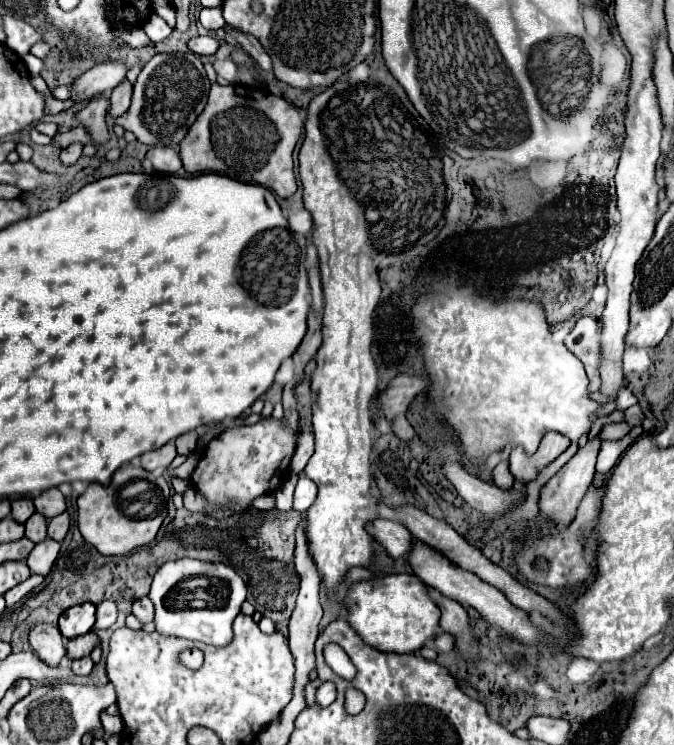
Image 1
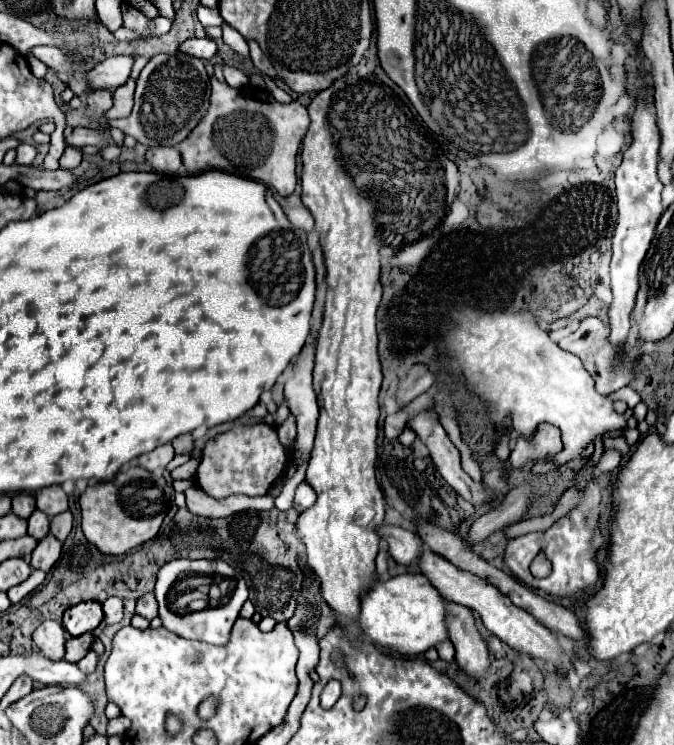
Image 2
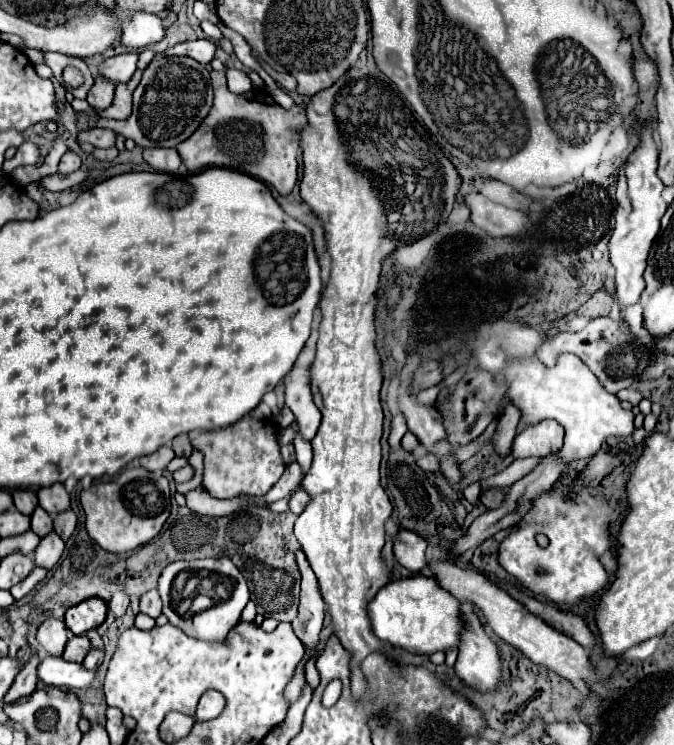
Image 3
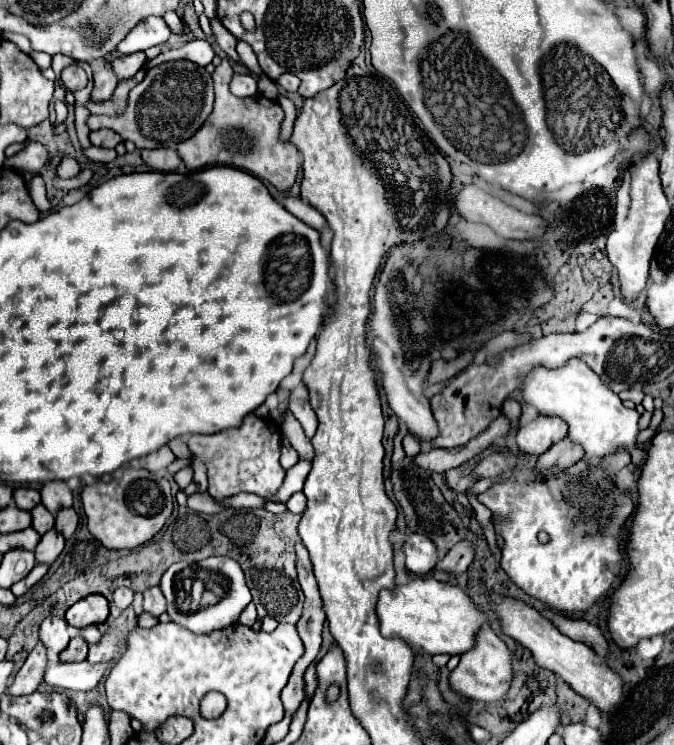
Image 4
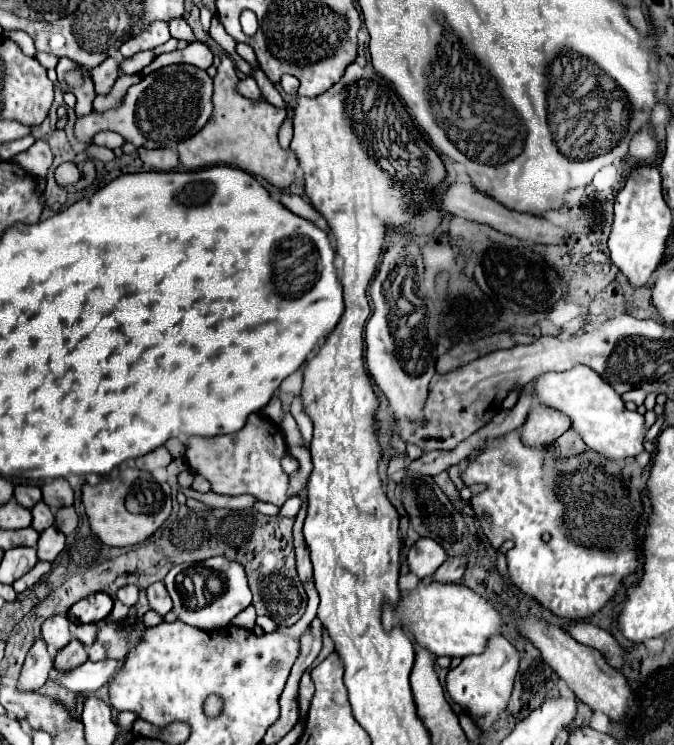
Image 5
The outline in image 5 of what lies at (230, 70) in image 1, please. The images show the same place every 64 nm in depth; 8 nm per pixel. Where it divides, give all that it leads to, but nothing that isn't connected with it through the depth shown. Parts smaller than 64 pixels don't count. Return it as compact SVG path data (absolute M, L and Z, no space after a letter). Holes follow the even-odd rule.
M246 76L246 78L242 78L242 80L238 80L238 86L236 86L236 90L244 96L244 98L250 98L250 100L260 100L260 88L258 88L258 84L256 84L256 80L252 78L252 76Z

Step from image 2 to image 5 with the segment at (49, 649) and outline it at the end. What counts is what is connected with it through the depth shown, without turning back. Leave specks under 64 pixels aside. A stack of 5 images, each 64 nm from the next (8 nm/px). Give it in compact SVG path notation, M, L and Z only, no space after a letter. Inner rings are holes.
M52 616L42 624L42 638L50 650L58 652L72 640L68 628L70 628L70 620L66 616Z

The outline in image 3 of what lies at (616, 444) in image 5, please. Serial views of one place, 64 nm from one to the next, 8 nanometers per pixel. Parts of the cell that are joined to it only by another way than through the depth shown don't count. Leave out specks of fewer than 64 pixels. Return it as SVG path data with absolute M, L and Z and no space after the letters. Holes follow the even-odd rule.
M496 320L496 322L486 322L476 326L474 334L468 336L466 348L470 350L470 356L476 358L478 368L490 372L490 374L502 374L506 378L506 396L508 402L514 404L520 410L520 420L524 420L528 426L552 418L558 424L562 424L562 428L566 430L564 434L564 443L558 452L558 459L562 462L572 462L572 460L582 460L582 458L592 458L604 444L608 438L622 438L622 436L630 436L634 432L634 414L630 410L622 410L620 408L620 400L614 394L608 394L598 378L590 372L590 368L574 354L560 354L556 366L548 368L542 362L538 362L538 358L534 358L534 352L538 348L540 342L544 342L546 336L536 332L534 328L526 326L524 322L518 320Z

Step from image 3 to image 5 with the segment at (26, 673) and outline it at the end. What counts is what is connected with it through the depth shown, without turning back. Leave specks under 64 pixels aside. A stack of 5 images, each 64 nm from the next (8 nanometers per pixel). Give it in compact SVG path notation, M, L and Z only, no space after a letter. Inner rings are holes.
M40 638L34 642L34 646L30 648L26 662L22 666L20 678L18 678L18 690L24 692L34 692L40 686L44 686L44 682L48 680L48 674L52 670L52 658L46 652L46 642Z

